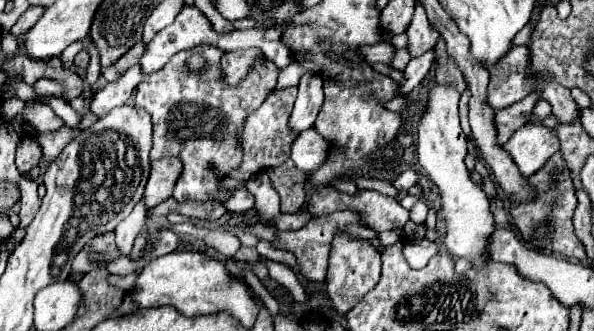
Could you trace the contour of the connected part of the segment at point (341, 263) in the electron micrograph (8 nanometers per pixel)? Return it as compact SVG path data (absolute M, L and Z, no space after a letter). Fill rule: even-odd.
M338 235L332 243L330 267L326 277L328 299L332 301L332 309L338 315L346 315L368 291L374 289L380 277L380 259L378 251L366 239L350 239L348 235Z

